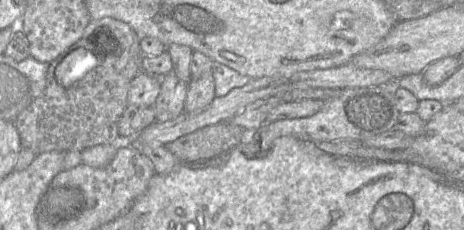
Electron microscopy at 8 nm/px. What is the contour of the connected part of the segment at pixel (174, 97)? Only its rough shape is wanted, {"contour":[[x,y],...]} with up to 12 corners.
{"contour":[[174,70],[161,78],[158,122],[184,111],[188,83]]}

